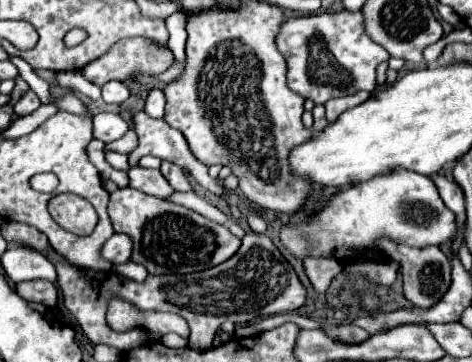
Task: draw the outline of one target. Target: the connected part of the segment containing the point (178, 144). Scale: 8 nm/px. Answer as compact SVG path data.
M145 111L135 113L135 133L137 133L137 137L139 137L139 147L129 155L129 167L137 167L137 165L139 165L139 159L145 157L145 155L155 155L155 157L159 157L159 159L173 161L175 165L179 165L179 167L183 167L185 171L189 171L191 177L193 177L201 187L205 187L207 191L211 191L213 195L219 195L219 197L223 197L223 199L227 199L227 197L231 195L231 191L227 191L219 181L215 181L215 179L209 177L209 173L207 173L209 167L203 165L201 161L197 161L197 159L193 157L193 153L191 153L189 145L187 145L185 137L183 137L183 133L177 131L177 129L173 129L171 125L167 125L163 119L153 119L153 117L149 117Z

